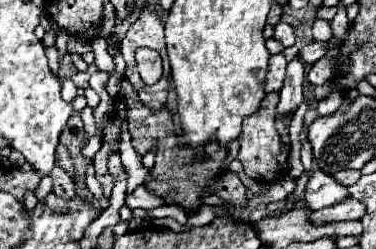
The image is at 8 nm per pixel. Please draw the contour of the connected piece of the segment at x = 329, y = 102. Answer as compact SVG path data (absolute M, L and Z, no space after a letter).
M331 91L331 95L329 97L325 97L325 99L321 99L319 103L317 103L317 111L319 111L319 115L329 115L329 113L333 113L339 105L341 105L341 99L343 99L343 95L341 95L341 91Z

